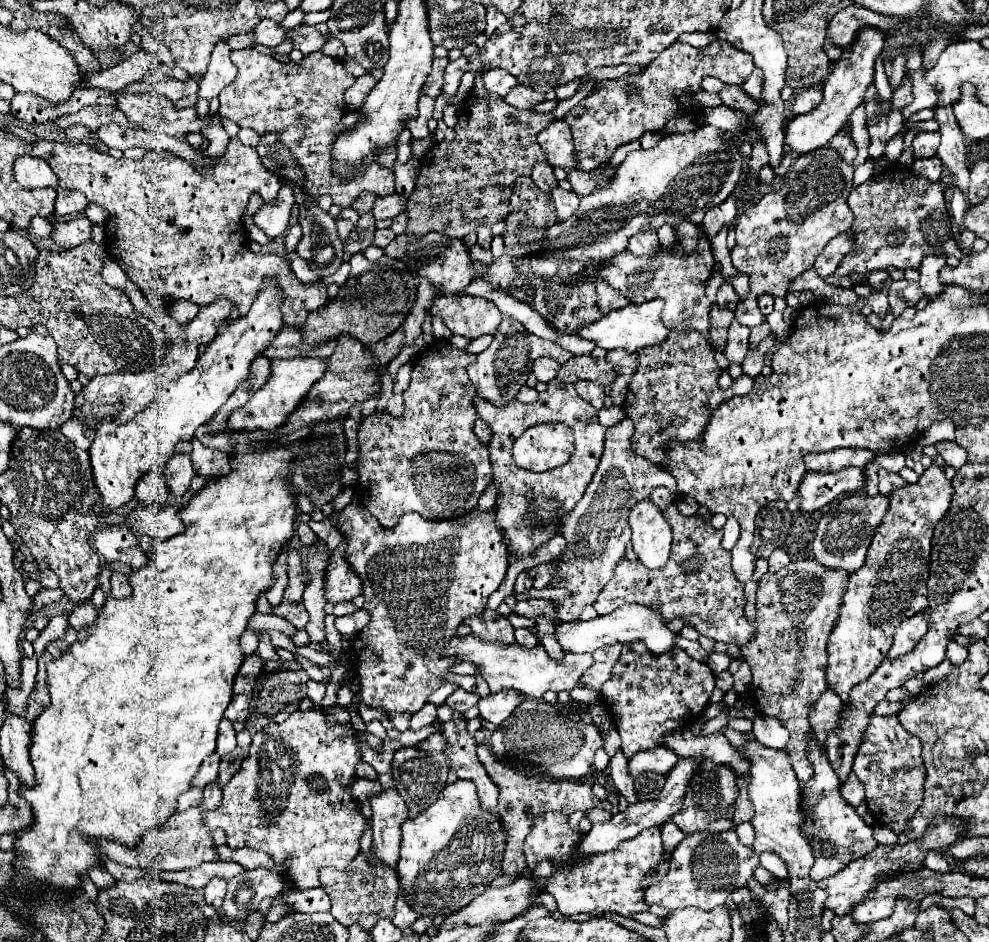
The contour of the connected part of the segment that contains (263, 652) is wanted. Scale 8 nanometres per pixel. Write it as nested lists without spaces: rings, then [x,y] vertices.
[[[268,632],[260,634],[260,646],[258,646],[258,650],[254,654],[258,658],[262,658],[262,660],[274,660],[274,658],[278,658],[278,654],[276,654],[272,642],[270,642],[270,634]]]

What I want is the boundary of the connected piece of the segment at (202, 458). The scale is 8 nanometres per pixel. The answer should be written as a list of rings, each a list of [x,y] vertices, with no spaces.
[[[192,440],[192,462],[200,476],[224,476],[230,472],[228,454],[202,446],[198,440]]]

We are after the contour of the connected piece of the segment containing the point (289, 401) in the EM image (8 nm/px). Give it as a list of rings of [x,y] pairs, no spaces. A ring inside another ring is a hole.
[[[292,358],[292,360],[272,360],[272,370],[268,382],[240,408],[236,408],[226,422],[226,430],[230,432],[254,432],[264,430],[272,434],[280,428],[288,416],[304,402],[308,390],[314,382],[318,382],[328,368],[328,362],[322,358]]]

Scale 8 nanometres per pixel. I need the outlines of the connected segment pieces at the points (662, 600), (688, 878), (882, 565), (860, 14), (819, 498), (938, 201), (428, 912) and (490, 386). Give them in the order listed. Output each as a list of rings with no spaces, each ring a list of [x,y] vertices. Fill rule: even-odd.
[[[674,504],[664,512],[664,518],[674,530],[672,556],[666,566],[648,570],[640,562],[622,558],[616,564],[612,580],[600,590],[598,600],[594,602],[596,612],[604,616],[622,604],[636,602],[660,612],[664,622],[682,618],[702,636],[744,646],[754,636],[756,626],[744,616],[744,584],[734,576],[730,566],[730,552],[720,544],[722,530],[716,530],[700,516],[682,516]]]
[[[734,830],[722,834],[708,834],[708,832],[688,834],[672,852],[668,874],[656,884],[646,888],[644,900],[648,904],[658,904],[668,910],[678,910],[688,906],[712,910],[724,904],[730,898],[732,890],[746,886],[746,880],[752,876],[758,864],[760,860],[756,852],[740,844]]]
[[[932,462],[932,466],[920,476],[916,484],[908,484],[892,490],[888,512],[884,514],[882,524],[878,526],[872,538],[864,566],[856,574],[850,574],[848,578],[840,602],[840,616],[828,636],[828,670],[826,670],[828,686],[842,698],[842,702],[848,702],[848,694],[852,686],[864,682],[872,674],[872,670],[876,670],[876,666],[880,666],[880,662],[886,658],[886,652],[892,646],[892,636],[896,626],[900,626],[900,622],[904,622],[906,618],[928,608],[926,582],[928,582],[928,556],[930,556],[932,530],[936,522],[940,522],[940,518],[946,514],[952,494],[954,488],[946,478],[944,468],[936,462]]]
[[[850,4],[850,6],[842,8],[832,18],[832,22],[828,26],[828,36],[844,48],[844,46],[850,46],[852,42],[856,42],[858,30],[863,26],[878,28],[886,35],[891,35],[898,30],[899,25],[904,21],[904,18],[884,16],[864,8],[864,6]]]
[[[848,468],[836,474],[816,474],[806,472],[800,486],[800,510],[816,512],[830,504],[840,494],[850,494],[856,490],[864,490],[864,470]]]
[[[888,164],[878,178],[856,186],[848,198],[854,214],[850,228],[854,236],[852,250],[840,262],[836,274],[868,274],[886,268],[918,268],[926,254],[944,254],[964,258],[952,236],[950,214],[944,202],[942,182],[928,182],[910,172],[910,168]]]
[[[468,780],[448,784],[438,800],[402,824],[402,846],[396,872],[404,900],[422,916],[448,916],[468,906],[500,876],[506,836],[502,824],[480,810],[476,788]]]
[[[504,316],[498,332],[494,334],[494,342],[482,354],[478,354],[478,360],[472,366],[468,366],[468,376],[480,398],[502,408],[506,402],[516,398],[518,390],[528,380],[532,362],[540,356],[550,356],[554,360],[560,360],[560,364],[566,364],[574,354],[566,352],[562,346],[558,346],[554,342],[548,342],[548,340],[542,340],[542,338],[530,334],[518,320]]]

